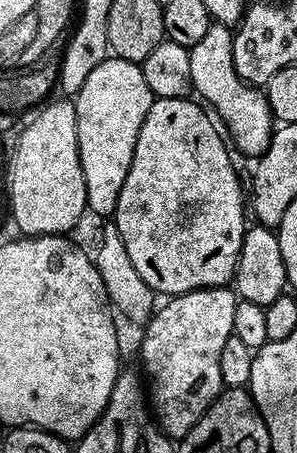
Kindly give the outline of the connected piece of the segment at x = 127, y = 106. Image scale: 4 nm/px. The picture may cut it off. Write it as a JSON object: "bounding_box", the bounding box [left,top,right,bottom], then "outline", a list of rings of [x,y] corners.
{"bounding_box":[75,58,154,218],"outline":[[[106,58],[87,74],[87,82],[78,90],[75,103],[77,106],[77,145],[79,158],[83,166],[83,182],[87,186],[86,209],[97,216],[109,218],[116,213],[119,202],[119,190],[123,190],[123,182],[127,182],[127,170],[131,170],[131,158],[135,154],[135,142],[139,138],[139,130],[143,126],[143,118],[147,118],[147,110],[151,110],[154,102],[153,91],[147,86],[147,78],[143,78],[140,64],[132,64],[130,60]]]}

